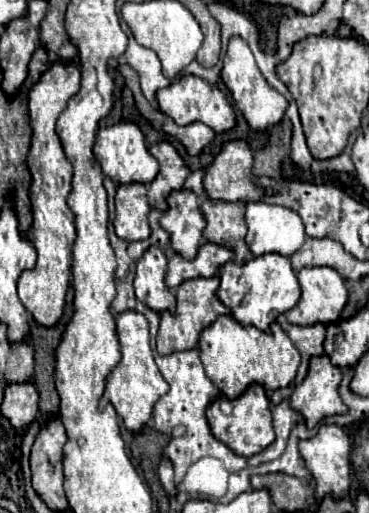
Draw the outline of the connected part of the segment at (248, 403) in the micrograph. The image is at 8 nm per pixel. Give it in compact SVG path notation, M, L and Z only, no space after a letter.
M250 384L234 400L226 396L218 396L208 406L206 418L212 428L212 434L240 456L254 456L262 452L264 448L268 448L276 438L274 428L272 428L272 416L270 416L270 400L266 396L266 390L260 384Z

